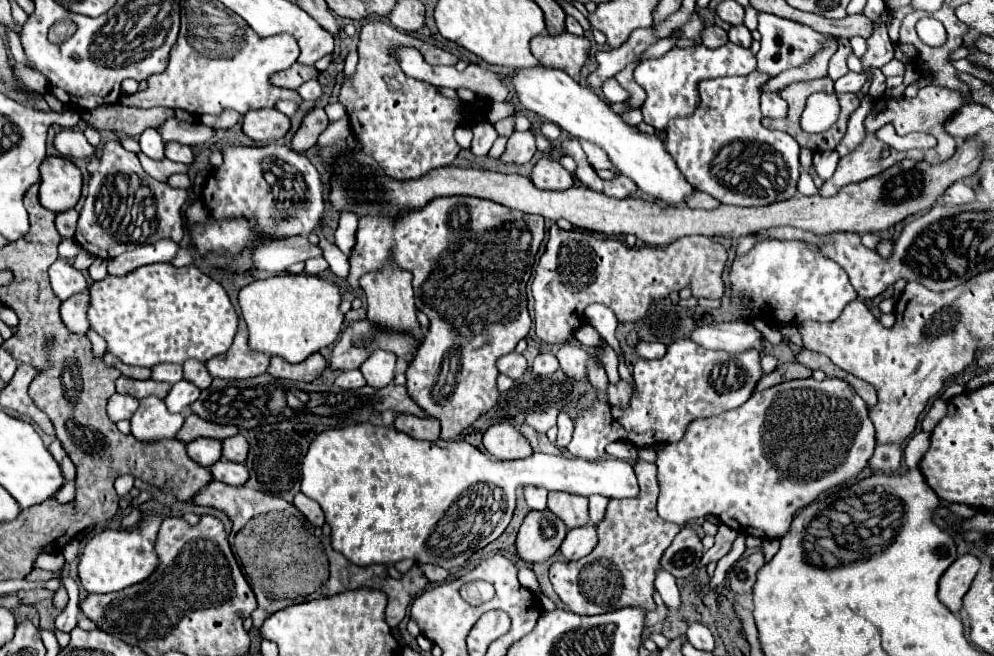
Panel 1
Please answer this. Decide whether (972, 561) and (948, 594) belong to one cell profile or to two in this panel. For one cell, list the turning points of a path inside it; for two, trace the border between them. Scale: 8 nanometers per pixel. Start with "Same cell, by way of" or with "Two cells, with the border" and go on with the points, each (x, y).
Same cell, by way of (955, 583)

